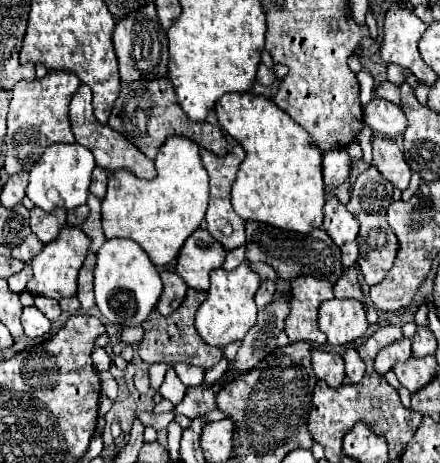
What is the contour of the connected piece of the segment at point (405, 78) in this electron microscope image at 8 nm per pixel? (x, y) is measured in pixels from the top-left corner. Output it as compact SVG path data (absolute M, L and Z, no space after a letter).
M389 64L387 66L387 80L393 82L393 84L397 84L397 86L401 86L405 82L409 82L413 88L417 86L417 82L413 80L413 76L409 76L409 72L405 72L403 68L397 68L395 64Z

